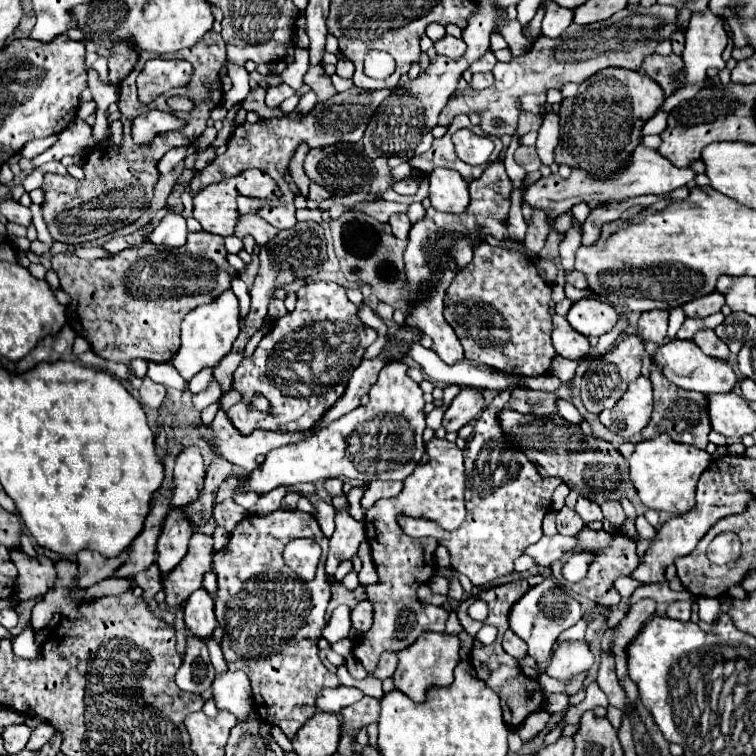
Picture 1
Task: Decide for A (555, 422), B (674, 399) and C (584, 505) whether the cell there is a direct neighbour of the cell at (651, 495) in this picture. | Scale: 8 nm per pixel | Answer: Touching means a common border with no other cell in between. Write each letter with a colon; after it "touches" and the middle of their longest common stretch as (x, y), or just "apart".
A: touches (629, 477)
B: touches (675, 441)
C: apart

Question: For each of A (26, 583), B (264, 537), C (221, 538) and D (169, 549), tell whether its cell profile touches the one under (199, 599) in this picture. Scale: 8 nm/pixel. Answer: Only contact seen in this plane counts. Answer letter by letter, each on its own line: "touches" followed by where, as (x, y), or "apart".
A: apart
B: touches (214, 611)
C: apart
D: apart

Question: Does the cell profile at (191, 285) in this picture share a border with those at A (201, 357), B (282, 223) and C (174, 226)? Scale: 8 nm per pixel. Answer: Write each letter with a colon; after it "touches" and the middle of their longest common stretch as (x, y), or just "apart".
A: touches (188, 313)
B: apart
C: touches (168, 247)

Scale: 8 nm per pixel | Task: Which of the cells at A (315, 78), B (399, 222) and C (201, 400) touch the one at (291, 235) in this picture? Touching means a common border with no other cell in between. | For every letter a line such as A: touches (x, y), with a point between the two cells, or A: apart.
A: apart
B: apart
C: touches (219, 385)

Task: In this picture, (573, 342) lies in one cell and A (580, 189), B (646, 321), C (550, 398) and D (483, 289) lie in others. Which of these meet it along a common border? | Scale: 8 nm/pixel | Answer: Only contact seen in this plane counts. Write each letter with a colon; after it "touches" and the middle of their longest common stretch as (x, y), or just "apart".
A: apart
B: apart
C: apart
D: touches (551, 334)

